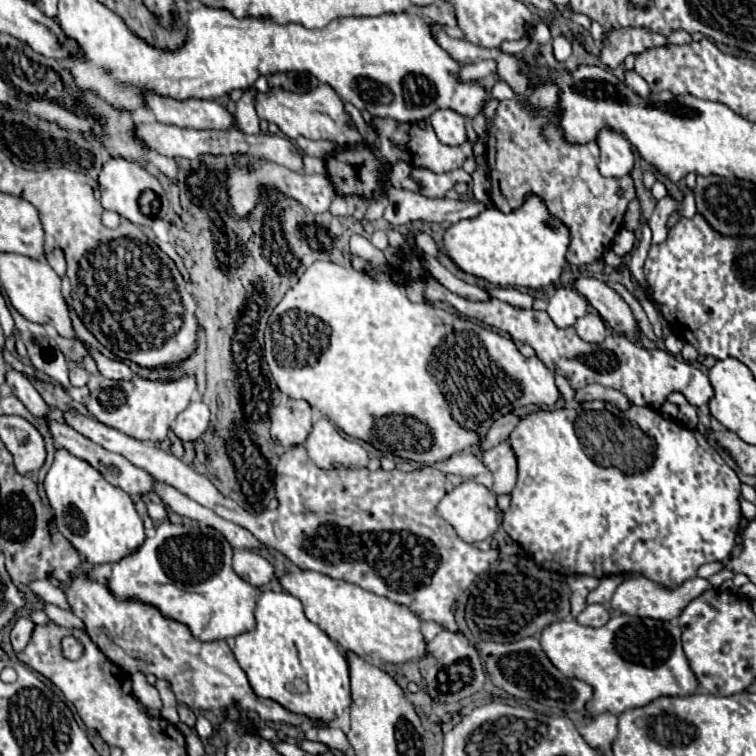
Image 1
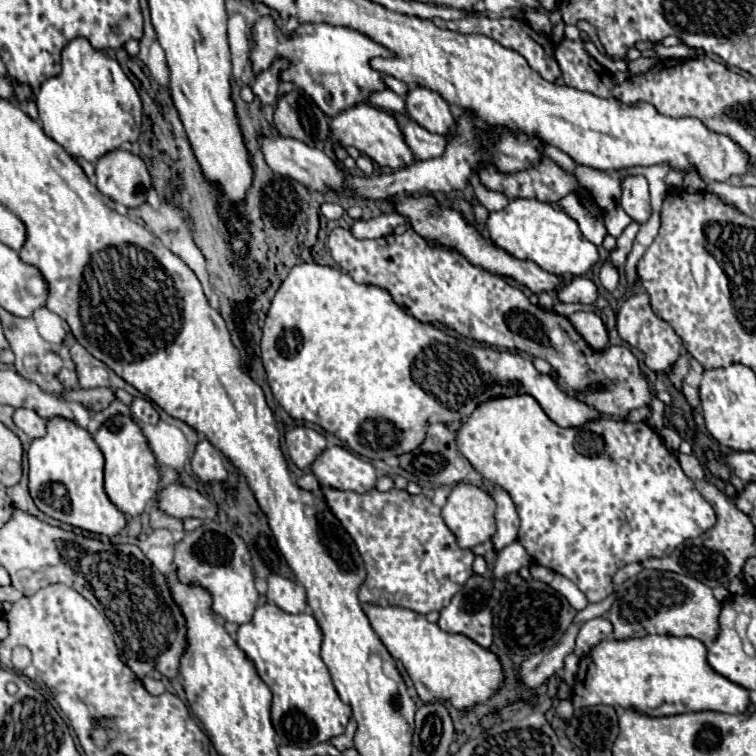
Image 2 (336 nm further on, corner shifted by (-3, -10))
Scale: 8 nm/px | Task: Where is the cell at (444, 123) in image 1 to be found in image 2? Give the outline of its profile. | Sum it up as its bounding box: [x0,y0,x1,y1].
[406,88,456,136]

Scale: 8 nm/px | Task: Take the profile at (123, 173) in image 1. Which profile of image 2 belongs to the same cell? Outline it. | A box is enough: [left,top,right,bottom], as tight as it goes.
[96,150,152,208]

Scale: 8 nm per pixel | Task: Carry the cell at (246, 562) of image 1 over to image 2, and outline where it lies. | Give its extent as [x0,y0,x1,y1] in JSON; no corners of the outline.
[266,574,306,614]

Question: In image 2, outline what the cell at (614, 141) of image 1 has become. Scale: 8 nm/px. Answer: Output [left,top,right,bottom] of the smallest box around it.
[620,176,650,222]

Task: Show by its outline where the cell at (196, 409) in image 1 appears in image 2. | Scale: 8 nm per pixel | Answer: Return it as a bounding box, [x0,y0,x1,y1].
[192,440,226,482]

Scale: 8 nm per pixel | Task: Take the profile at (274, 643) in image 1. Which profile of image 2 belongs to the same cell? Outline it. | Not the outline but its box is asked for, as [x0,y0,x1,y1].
[236,602,350,748]

